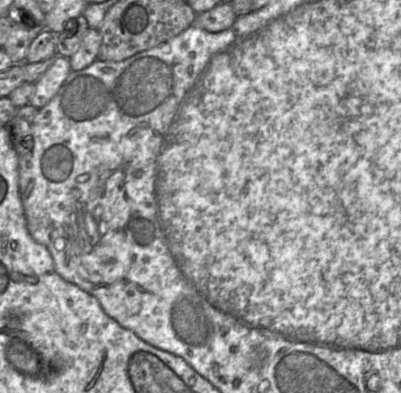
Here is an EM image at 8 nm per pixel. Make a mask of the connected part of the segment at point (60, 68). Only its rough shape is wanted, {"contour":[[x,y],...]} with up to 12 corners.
{"contour":[[56,56],[34,83],[30,104],[37,109],[57,94],[71,71],[69,59]]}

